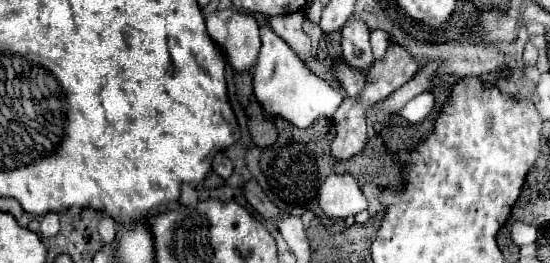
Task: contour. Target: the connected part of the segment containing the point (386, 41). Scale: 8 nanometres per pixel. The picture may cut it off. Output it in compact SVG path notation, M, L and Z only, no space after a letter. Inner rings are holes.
M373 30L371 32L371 46L373 46L373 56L375 60L379 60L383 56L383 52L387 50L387 46L391 44L391 36L385 30Z

